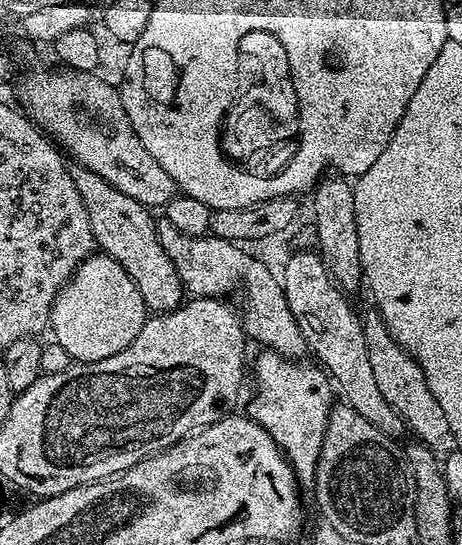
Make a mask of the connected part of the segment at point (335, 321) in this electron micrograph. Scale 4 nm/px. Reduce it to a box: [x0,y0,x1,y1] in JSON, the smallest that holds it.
[283,250,407,440]

